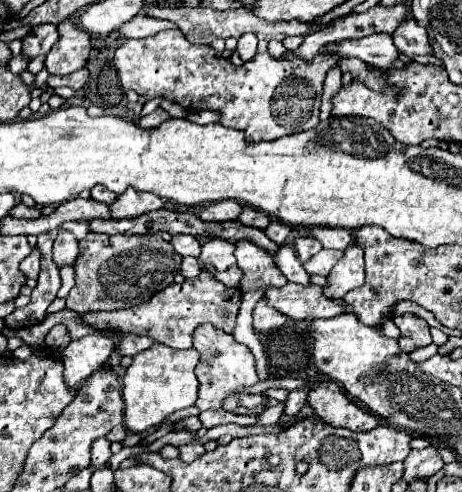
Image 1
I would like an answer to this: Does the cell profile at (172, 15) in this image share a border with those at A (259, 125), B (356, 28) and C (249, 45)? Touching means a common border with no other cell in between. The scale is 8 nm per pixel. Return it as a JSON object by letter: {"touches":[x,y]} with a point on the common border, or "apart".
{"A":{"touches":[189,40]},"B":{"touches":[315,32]},"C":{"touches":[250,32]}}

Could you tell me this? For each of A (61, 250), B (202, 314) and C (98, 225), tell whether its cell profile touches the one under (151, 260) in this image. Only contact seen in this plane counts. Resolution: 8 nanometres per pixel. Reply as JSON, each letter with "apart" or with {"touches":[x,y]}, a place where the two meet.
{"A":{"touches":[78,253]},"B":{"touches":[127,306]},"C":{"touches":[101,233]}}

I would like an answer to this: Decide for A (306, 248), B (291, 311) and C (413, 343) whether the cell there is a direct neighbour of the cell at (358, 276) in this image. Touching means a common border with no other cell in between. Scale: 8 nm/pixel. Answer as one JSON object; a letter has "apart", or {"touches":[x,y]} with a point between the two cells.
{"A":"apart","B":{"touches":[326,295]},"C":"apart"}

